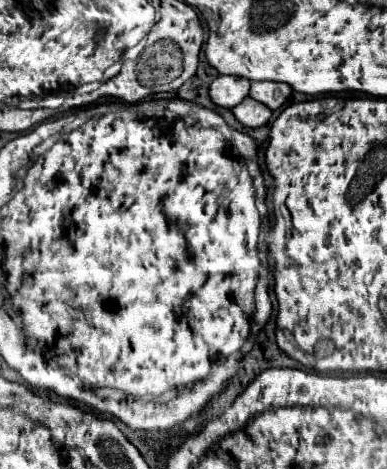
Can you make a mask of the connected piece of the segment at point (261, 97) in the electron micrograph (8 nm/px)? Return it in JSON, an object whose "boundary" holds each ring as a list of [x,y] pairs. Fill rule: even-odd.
{"boundary":[[[253,82],[249,96],[263,102],[271,110],[277,110],[291,96],[291,92],[291,86],[287,86],[285,82]]]}

